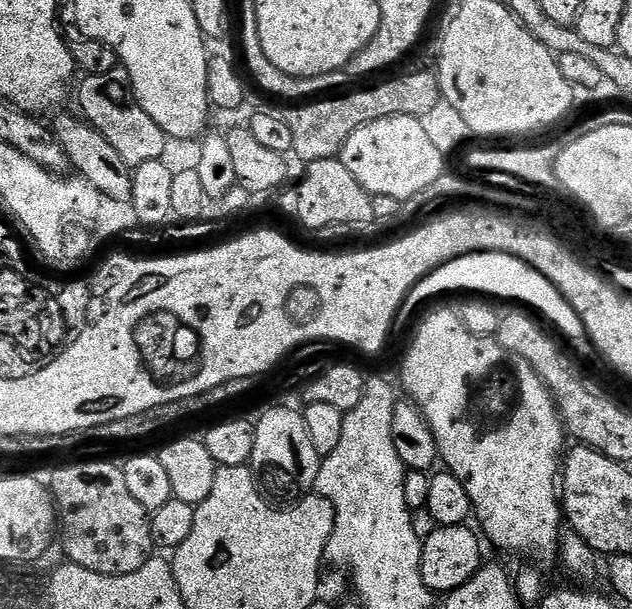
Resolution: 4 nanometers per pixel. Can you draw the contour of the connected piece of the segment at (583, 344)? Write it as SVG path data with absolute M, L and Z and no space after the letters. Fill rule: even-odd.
M475 251L472 255L457 257L433 269L425 278L417 281L415 288L405 297L395 323L391 326L391 339L403 343L402 345L410 344L415 338L416 327L423 322L428 313L446 308L448 305L493 301L491 299L512 299L515 302L512 304L522 305L532 312L540 311L535 313L544 320L547 318L565 338L572 339L585 354L596 354L595 344L587 336L581 317L577 317L573 305L565 301L563 294L544 275L537 273L537 269L533 269L517 257L488 251Z

